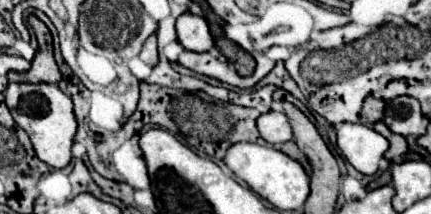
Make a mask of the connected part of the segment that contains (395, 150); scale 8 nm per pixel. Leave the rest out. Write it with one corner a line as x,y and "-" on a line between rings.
376,122
376,124
374,124
374,130
376,130
376,132
380,132
380,134
390,142
390,148
388,148
388,152
384,154
384,158
388,158
388,160
392,162
392,160
398,160
398,158
402,158
402,156
406,154
408,144
406,144
404,136
390,132
390,130
388,130
388,126
386,126
384,122

